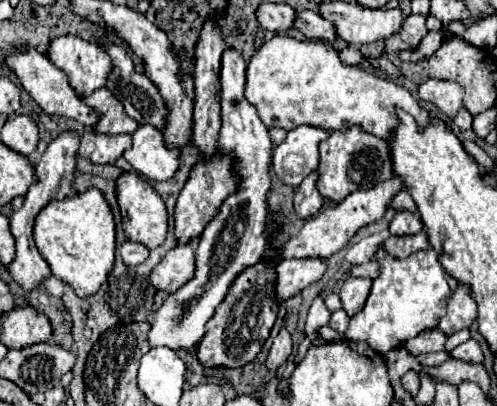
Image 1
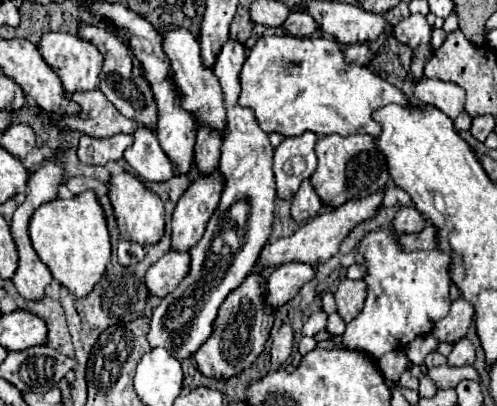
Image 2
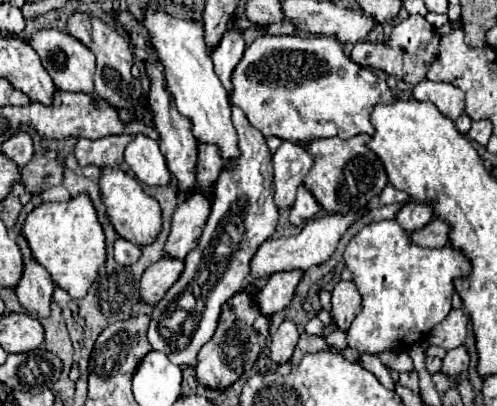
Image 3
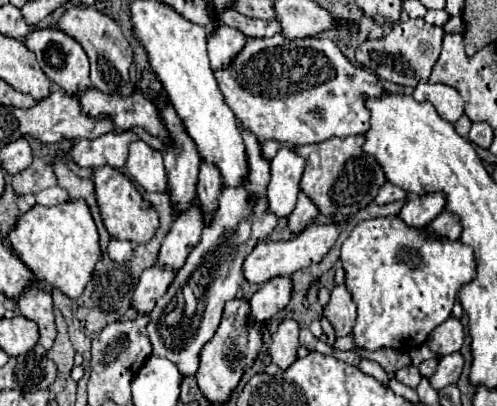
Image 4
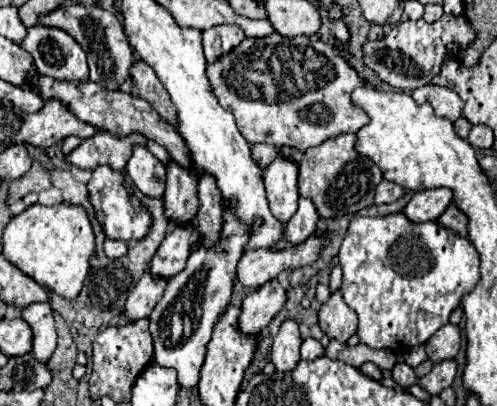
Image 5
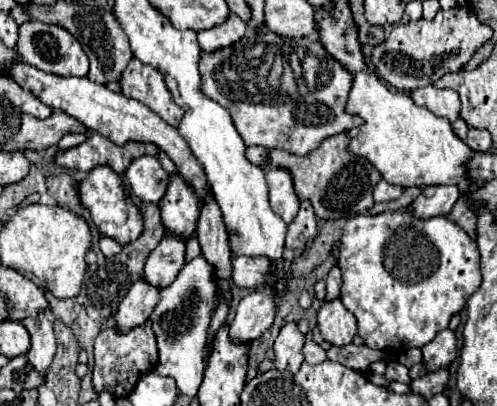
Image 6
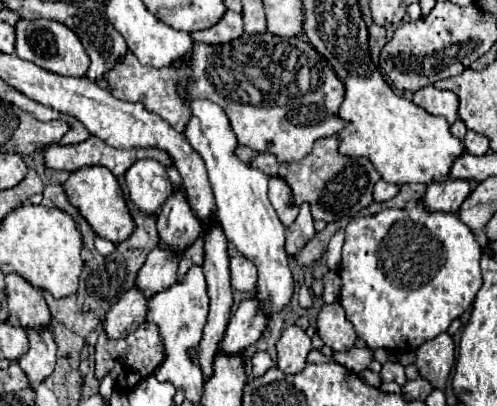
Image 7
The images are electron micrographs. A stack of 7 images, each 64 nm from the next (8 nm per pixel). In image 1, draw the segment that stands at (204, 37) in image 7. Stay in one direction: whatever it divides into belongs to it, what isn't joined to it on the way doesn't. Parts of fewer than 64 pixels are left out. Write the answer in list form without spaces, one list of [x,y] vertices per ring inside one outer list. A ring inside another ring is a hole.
[[[226,48],[220,64],[220,104],[222,104],[222,130],[218,148],[222,156],[232,158],[232,172],[238,176],[238,188],[224,200],[220,212],[210,220],[202,232],[196,248],[196,276],[170,294],[164,304],[154,312],[152,328],[148,334],[150,346],[168,346],[172,350],[192,350],[200,344],[206,332],[206,322],[214,316],[216,306],[226,298],[230,286],[240,272],[260,262],[266,250],[266,226],[270,216],[268,192],[272,186],[272,142],[268,128],[256,114],[256,108],[244,100],[246,62],[236,48]]]

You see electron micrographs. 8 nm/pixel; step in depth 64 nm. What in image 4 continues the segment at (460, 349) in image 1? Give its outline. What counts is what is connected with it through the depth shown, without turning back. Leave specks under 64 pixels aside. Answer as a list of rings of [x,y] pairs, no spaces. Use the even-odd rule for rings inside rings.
[[[460,352],[440,358],[436,372],[428,378],[430,384],[432,384],[432,388],[434,388],[434,390],[442,390],[442,388],[446,388],[448,384],[456,384],[458,376],[460,376],[460,372],[462,372],[462,366],[464,366],[464,360],[462,360]]]

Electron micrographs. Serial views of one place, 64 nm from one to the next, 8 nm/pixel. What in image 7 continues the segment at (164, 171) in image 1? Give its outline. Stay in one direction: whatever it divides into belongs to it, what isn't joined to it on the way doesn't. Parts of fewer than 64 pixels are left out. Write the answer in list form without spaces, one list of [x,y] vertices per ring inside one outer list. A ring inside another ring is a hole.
[[[138,160],[126,172],[126,186],[132,204],[144,214],[158,214],[174,194],[166,168],[156,160]]]

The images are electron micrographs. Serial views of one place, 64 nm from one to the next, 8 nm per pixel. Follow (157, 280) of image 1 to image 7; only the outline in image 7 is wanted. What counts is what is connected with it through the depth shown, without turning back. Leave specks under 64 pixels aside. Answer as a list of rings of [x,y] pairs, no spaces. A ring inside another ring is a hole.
[[[132,288],[128,290],[104,316],[102,326],[108,338],[116,340],[116,338],[124,338],[128,334],[132,334],[146,316],[146,304],[148,300],[142,296],[140,290]]]

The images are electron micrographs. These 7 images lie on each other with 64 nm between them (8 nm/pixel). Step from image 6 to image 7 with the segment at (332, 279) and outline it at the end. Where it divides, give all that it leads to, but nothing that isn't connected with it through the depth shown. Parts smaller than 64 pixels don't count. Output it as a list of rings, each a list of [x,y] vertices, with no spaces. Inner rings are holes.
[[[328,272],[324,276],[324,292],[322,292],[322,298],[326,304],[332,304],[338,300],[338,294],[340,294],[340,278],[336,272]]]

